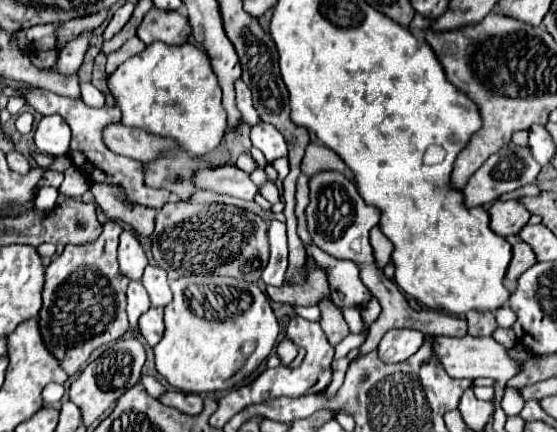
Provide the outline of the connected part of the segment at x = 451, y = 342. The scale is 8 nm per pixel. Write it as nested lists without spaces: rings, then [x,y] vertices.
[[[426,336],[426,342],[432,344],[434,354],[442,362],[444,370],[452,378],[480,378],[480,376],[490,376],[496,380],[494,390],[498,394],[498,402],[502,400],[504,386],[506,382],[518,374],[520,364],[512,358],[508,358],[506,348],[498,344],[494,338],[472,338],[472,336],[462,336],[462,338],[452,338],[452,336]]]

